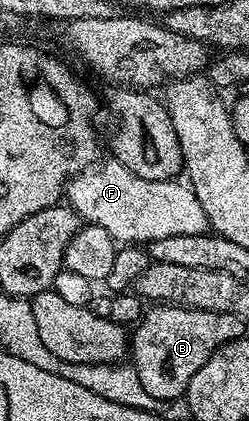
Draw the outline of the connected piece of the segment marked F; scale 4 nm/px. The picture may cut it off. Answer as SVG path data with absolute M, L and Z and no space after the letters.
M107 161L78 173L65 187L66 202L84 222L104 227L110 237L124 244L150 243L166 236L199 235L210 230L208 216L188 184L175 179L143 179L119 161Z

